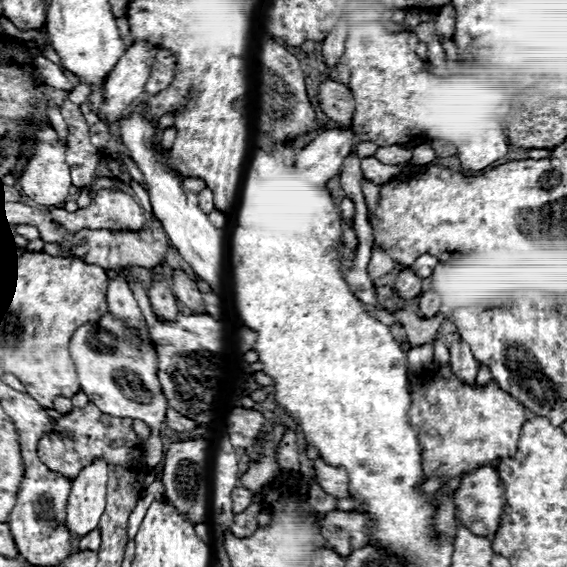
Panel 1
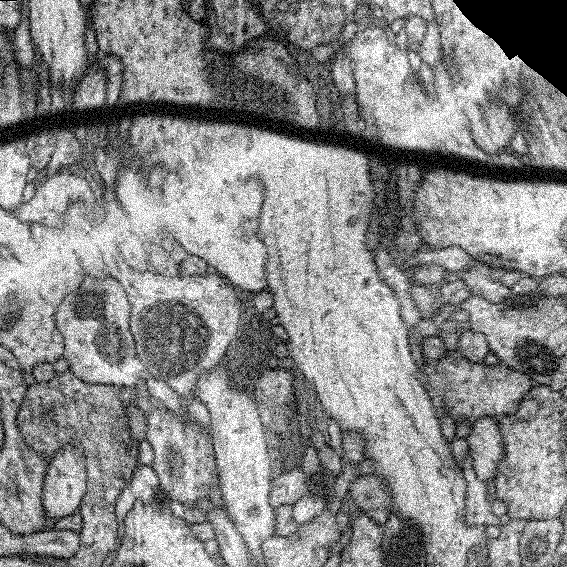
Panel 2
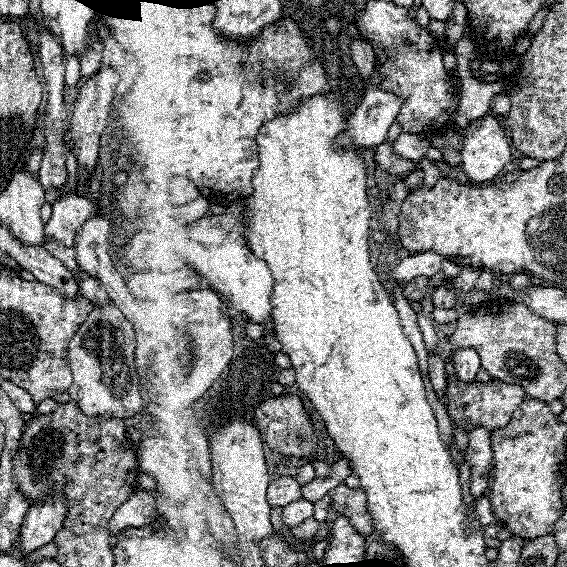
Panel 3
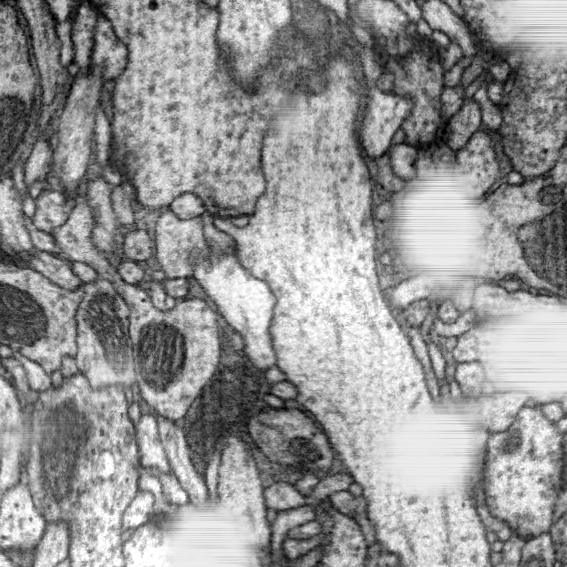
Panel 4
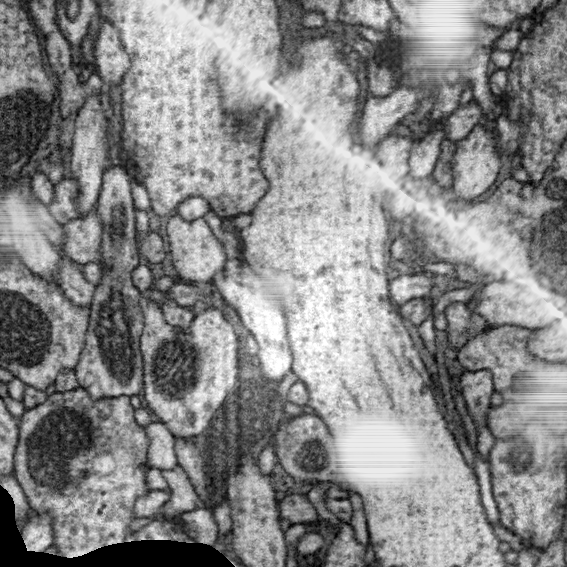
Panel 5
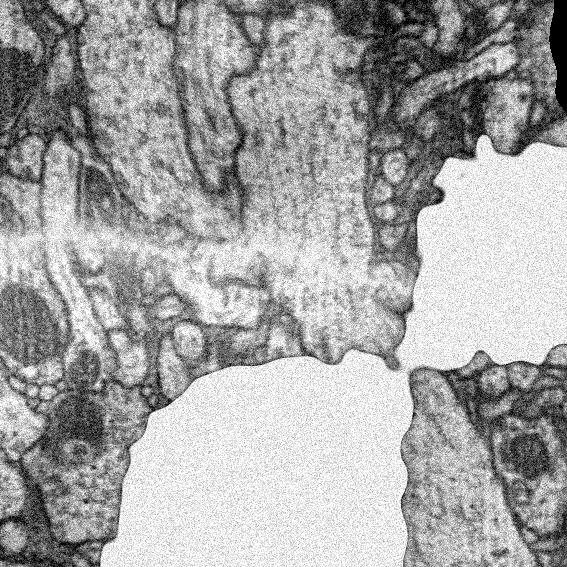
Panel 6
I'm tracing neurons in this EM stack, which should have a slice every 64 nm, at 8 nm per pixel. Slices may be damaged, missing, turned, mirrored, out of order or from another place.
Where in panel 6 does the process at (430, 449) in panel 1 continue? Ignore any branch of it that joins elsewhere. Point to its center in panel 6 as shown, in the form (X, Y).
(553, 398)

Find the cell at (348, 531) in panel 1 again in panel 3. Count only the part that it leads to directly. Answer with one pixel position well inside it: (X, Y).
(352, 503)

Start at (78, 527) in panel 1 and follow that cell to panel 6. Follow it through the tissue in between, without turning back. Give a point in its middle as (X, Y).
(13, 536)

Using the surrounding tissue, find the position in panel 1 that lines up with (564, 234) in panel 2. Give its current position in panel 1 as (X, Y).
(520, 221)

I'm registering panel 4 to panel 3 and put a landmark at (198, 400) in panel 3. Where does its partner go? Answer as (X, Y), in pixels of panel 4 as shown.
(190, 403)

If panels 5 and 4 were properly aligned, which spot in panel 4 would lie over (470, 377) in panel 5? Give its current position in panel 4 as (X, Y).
(465, 372)

